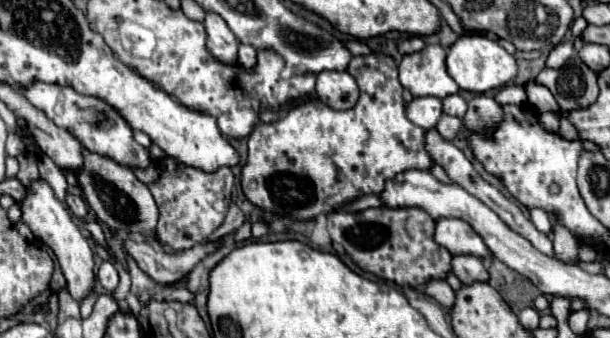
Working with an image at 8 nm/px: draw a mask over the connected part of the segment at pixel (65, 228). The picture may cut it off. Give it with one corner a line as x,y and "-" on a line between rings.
34,181
30,185
30,195
24,199
22,221
32,229
32,233
42,239
58,257
62,273
66,277
66,289
70,295
82,303
94,289
96,289
96,275
94,275
94,253
88,239
80,233
80,229
72,223
70,215
64,211
60,201
54,197
50,185
46,181

